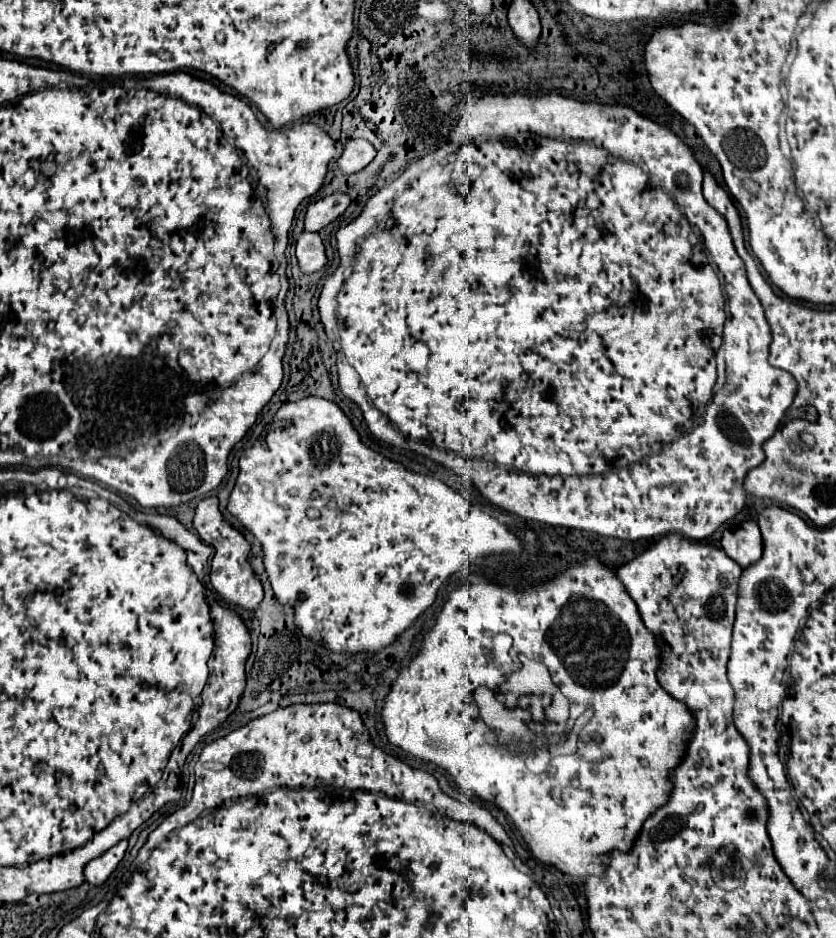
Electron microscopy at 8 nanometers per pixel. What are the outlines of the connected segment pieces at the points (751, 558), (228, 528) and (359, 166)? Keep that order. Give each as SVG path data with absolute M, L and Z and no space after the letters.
M744 521L738 529L726 529L722 535L722 549L740 567L756 563L762 555L762 537L756 521Z
M206 497L198 503L196 507L196 515L194 515L194 529L198 531L198 537L202 541L206 541L208 545L212 545L216 549L214 559L212 559L212 585L214 589L232 605L238 607L246 607L246 609L256 609L258 603L264 597L262 591L262 583L256 577L252 565L248 563L248 553L250 553L250 543L246 541L246 537L234 529L220 513L218 509L218 497Z
M350 139L344 145L344 153L336 161L342 173L358 173L376 157L376 149L366 139Z

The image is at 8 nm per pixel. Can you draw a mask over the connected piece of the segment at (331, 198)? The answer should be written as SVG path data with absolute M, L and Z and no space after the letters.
M332 193L328 197L322 197L310 203L304 217L304 229L318 233L328 223L338 219L346 211L348 205L350 205L350 197L346 193Z

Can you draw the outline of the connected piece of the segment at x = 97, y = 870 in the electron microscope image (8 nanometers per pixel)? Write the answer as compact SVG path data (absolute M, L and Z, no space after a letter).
M120 841L118 845L114 845L112 849L108 849L106 853L102 853L100 857L92 859L86 867L84 867L84 877L88 883L92 885L102 885L110 873L116 869L116 865L122 861L124 857L124 851L126 851L128 843L126 841Z

